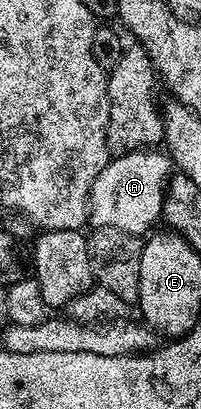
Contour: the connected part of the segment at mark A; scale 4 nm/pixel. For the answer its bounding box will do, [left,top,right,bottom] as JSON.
[87,148,173,235]

